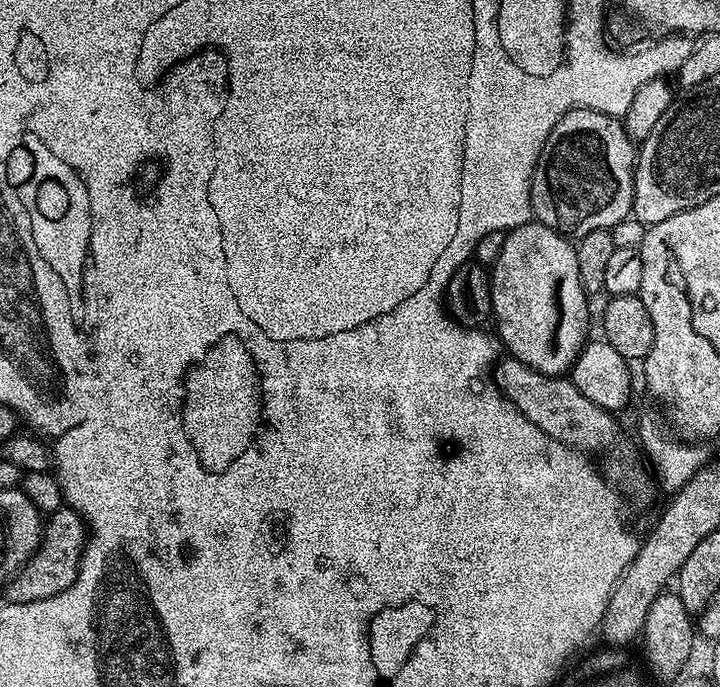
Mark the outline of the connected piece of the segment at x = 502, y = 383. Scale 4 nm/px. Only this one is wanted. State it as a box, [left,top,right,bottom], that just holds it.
[494,358,620,454]

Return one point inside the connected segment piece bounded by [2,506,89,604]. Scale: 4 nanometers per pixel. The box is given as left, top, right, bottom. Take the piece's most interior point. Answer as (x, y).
(53, 567)

